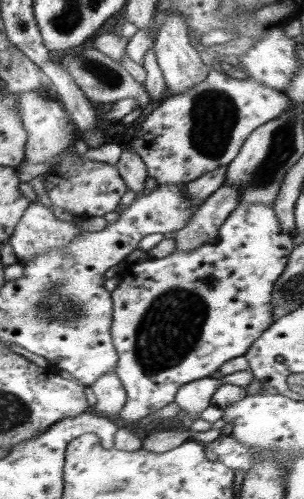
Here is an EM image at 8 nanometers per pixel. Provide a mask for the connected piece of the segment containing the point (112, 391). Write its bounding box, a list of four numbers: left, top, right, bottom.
[91,373,126,415]

